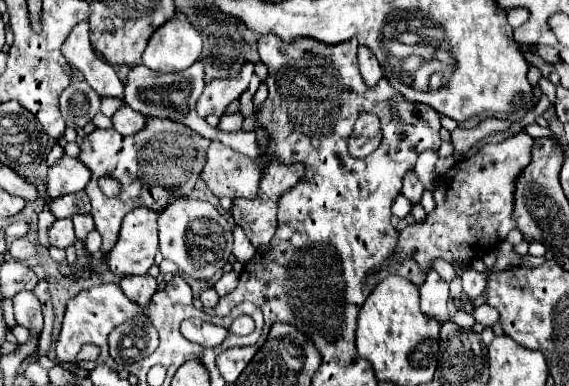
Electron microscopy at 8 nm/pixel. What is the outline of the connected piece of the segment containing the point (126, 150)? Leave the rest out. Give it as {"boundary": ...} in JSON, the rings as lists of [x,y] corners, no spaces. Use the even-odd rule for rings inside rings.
{"boundary":[[[147,117],[147,125],[143,131],[133,137],[123,137],[115,129],[95,129],[93,133],[83,137],[79,159],[91,169],[91,181],[85,193],[91,199],[91,215],[95,221],[95,229],[103,235],[101,253],[107,253],[121,229],[123,217],[137,207],[147,207],[151,211],[161,211],[167,201],[175,197],[187,197],[205,165],[205,153],[211,141],[199,137],[193,129],[179,125],[169,119],[153,119]],[[103,175],[111,175],[123,187],[119,197],[105,197],[97,185],[97,179]]]}

